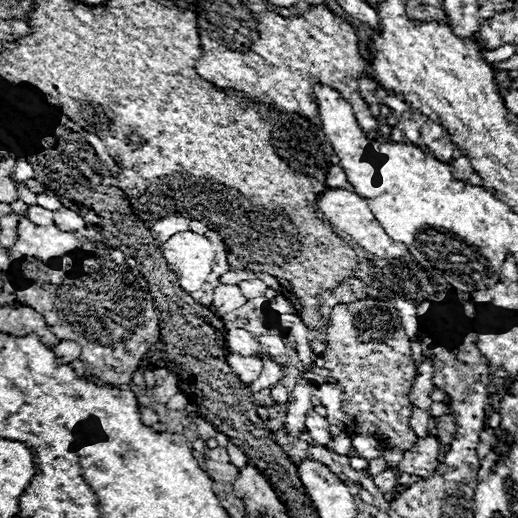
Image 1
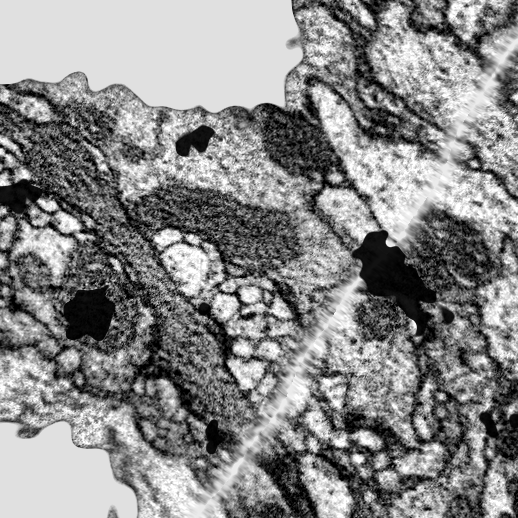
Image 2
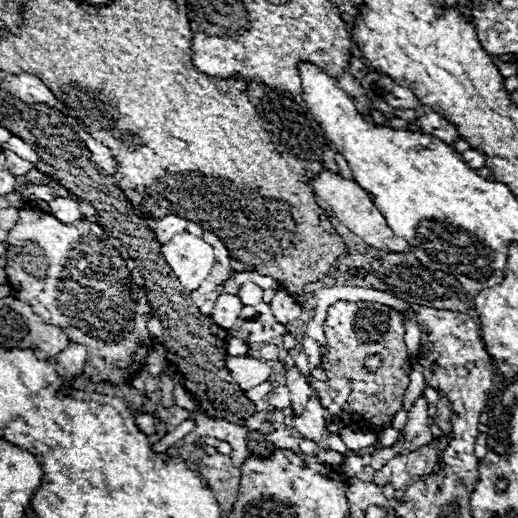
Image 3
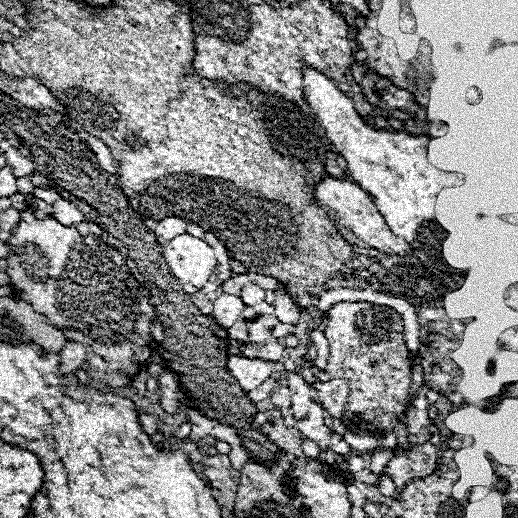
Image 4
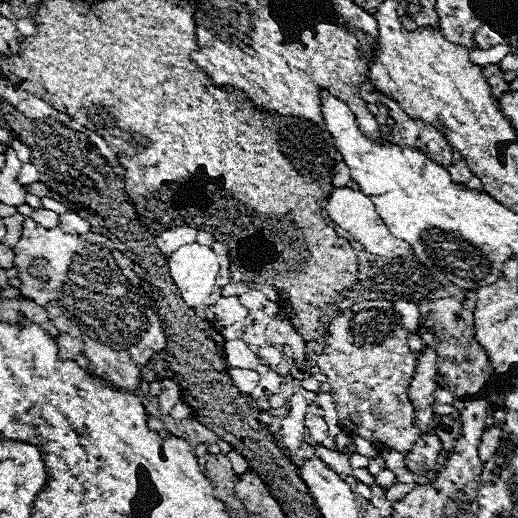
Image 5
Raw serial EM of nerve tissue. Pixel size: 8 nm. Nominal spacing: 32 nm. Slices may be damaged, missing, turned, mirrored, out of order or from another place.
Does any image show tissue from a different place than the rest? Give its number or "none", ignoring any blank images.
none

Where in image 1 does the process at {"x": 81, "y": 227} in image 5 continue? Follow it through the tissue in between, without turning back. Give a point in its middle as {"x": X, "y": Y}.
{"x": 64, "y": 219}

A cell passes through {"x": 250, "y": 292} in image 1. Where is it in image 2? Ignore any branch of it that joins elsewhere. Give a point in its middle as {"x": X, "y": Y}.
{"x": 249, "y": 294}

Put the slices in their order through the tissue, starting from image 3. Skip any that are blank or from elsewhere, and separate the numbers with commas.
3, 4, 2, 1, 5

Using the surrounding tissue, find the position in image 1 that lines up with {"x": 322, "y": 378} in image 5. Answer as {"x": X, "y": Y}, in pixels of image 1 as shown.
{"x": 327, "y": 374}

